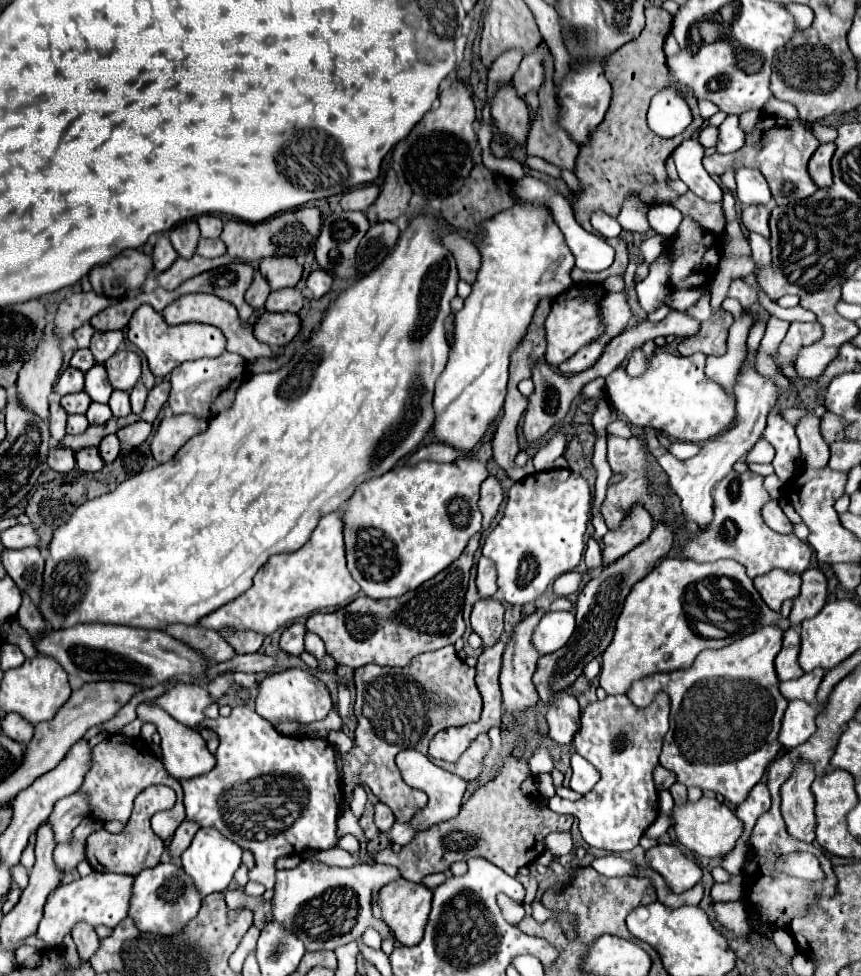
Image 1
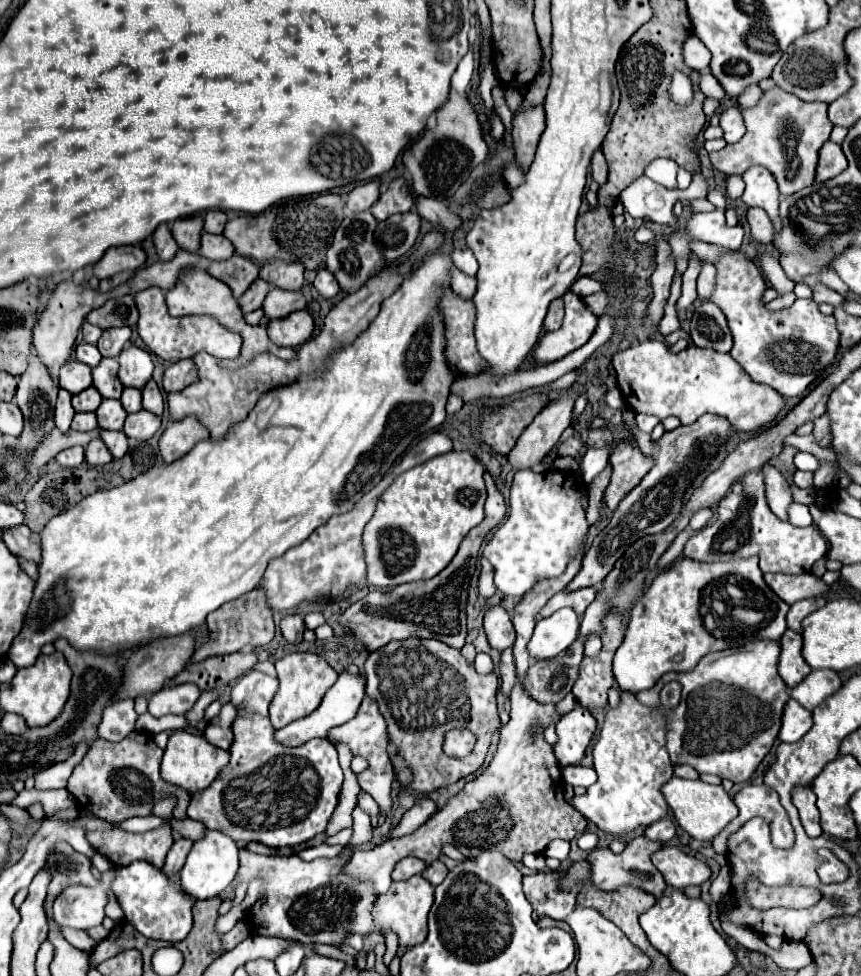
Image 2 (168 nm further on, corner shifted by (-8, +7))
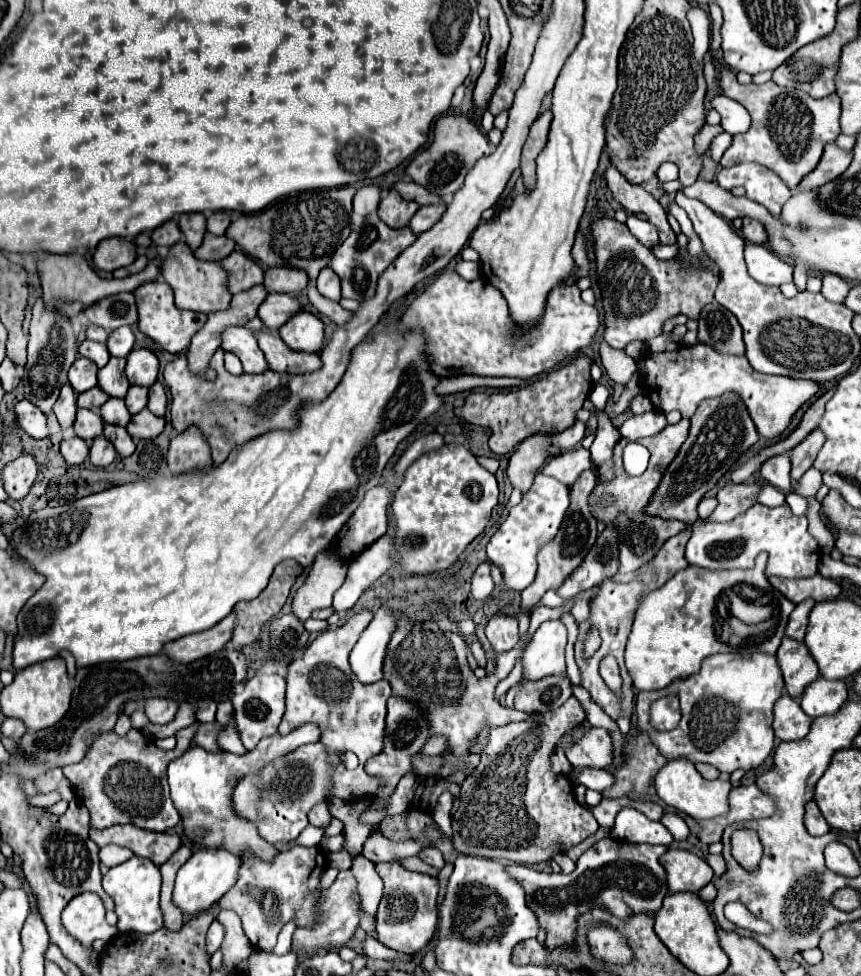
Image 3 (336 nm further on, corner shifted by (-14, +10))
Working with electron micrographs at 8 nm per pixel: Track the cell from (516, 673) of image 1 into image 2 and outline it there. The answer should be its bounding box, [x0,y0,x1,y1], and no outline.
[346,557,586,895]

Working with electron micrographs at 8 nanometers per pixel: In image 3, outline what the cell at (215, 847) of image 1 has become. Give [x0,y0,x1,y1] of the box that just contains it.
[172,848,240,916]

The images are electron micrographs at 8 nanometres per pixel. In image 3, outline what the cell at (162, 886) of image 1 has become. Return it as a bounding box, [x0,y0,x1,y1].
[102,856,164,934]

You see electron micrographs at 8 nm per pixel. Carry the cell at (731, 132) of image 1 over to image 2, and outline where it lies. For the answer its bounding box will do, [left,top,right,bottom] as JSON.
[720,107,744,143]

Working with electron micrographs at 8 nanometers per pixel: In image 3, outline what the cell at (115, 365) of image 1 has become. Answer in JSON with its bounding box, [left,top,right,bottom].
[126,348,158,386]

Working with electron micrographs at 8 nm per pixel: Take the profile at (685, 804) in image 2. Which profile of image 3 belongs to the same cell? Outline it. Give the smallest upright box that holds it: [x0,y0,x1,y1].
[656,758,730,818]

